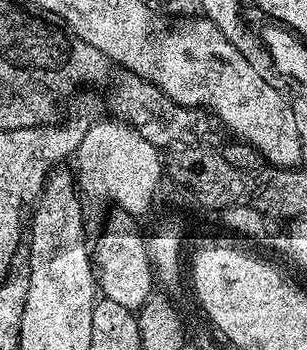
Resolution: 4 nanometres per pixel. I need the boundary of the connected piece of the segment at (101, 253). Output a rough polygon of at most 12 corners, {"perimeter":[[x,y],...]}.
{"perimeter":[[110,212],[93,247],[102,298],[138,312],[156,290],[148,240]]}

